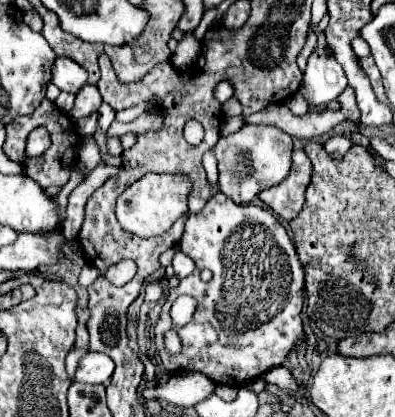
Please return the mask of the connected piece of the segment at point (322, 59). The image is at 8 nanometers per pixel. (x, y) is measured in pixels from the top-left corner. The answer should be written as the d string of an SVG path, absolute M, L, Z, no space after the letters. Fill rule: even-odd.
M320 32L318 48L308 60L308 68L302 78L300 92L304 94L306 102L314 108L314 106L336 100L346 86L348 86L348 78L346 78L342 66L336 62L336 58L326 56L324 34Z

